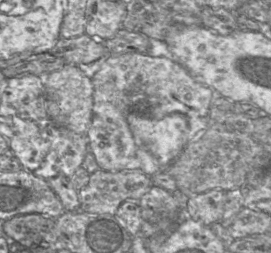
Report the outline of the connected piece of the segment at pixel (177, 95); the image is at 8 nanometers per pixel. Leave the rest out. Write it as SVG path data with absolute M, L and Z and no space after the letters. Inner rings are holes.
M137 52L109 54L97 70L92 70L92 83L93 118L87 139L89 150L102 170L142 171L150 177L167 171L168 166L162 166L153 154L136 142L127 121L131 110L138 110L155 118L176 112L185 115L188 121L188 142L210 126L209 114L215 91L197 81L174 58Z

